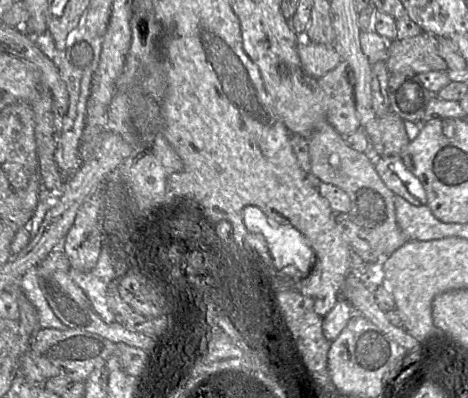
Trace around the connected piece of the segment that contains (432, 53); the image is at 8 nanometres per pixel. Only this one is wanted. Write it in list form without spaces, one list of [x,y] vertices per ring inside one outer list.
[[[430,33],[388,42],[385,62],[390,74],[447,71],[447,63],[439,53],[438,38]]]

